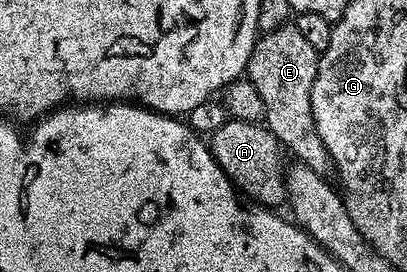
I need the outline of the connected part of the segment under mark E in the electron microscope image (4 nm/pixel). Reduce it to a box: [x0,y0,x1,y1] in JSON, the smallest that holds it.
[245,24,332,176]

